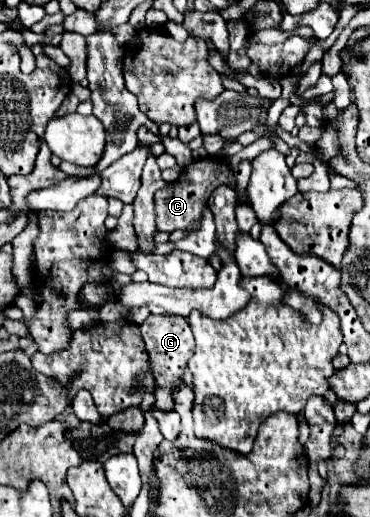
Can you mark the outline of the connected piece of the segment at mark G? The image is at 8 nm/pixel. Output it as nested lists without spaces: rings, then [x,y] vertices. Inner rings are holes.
[[[151,314],[141,326],[141,336],[145,338],[145,348],[149,352],[153,380],[155,380],[155,406],[159,410],[173,410],[173,398],[171,398],[171,386],[177,376],[183,376],[183,370],[187,366],[187,360],[191,358],[195,350],[193,334],[189,328],[187,318],[183,316],[155,316]]]

